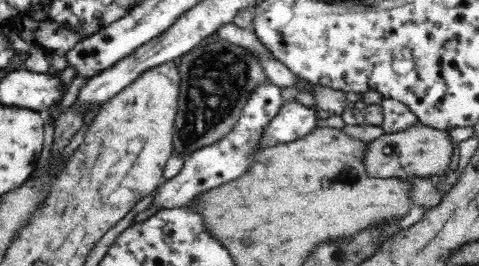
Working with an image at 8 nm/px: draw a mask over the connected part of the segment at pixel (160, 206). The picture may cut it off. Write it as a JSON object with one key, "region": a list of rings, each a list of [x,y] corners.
{"region":[[[269,79],[258,82],[244,104],[239,120],[233,129],[215,144],[194,150],[189,158],[183,160],[183,168],[175,176],[164,180],[152,190],[150,206],[157,211],[183,208],[190,204],[199,193],[229,182],[246,171],[253,164],[252,154],[261,129],[279,112],[282,103],[281,87]]]}

